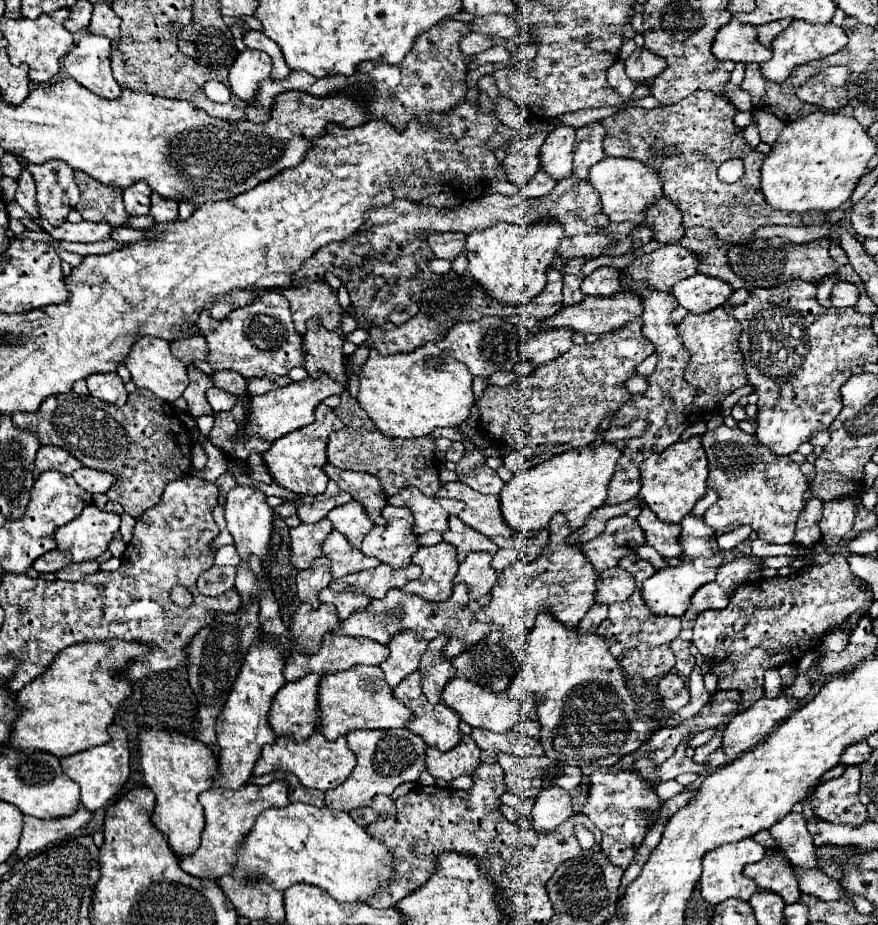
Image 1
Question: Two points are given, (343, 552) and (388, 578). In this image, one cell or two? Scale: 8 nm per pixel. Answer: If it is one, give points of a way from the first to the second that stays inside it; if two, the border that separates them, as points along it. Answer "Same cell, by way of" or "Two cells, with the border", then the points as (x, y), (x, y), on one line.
Two cells, with the border (333, 580), (341, 580), (346, 575), (376, 568), (381, 563)

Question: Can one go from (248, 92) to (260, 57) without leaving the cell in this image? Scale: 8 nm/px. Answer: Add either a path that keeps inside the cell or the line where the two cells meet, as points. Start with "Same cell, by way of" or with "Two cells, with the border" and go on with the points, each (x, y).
Same cell, by way of (247, 73)

